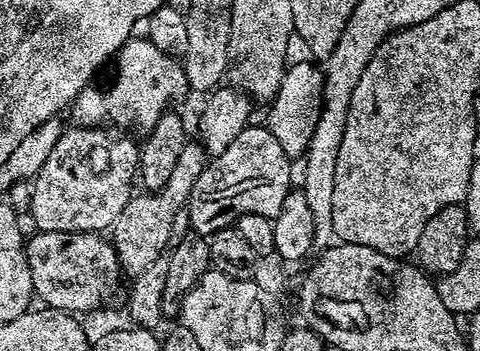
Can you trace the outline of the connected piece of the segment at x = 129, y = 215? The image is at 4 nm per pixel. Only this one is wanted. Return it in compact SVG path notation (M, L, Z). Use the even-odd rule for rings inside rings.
M186 142L183 153L179 153L179 161L175 164L175 170L171 173L167 185L163 185L158 191L134 194L123 209L123 213L119 213L119 217L113 222L111 242L121 259L121 268L126 276L141 275L148 266L153 266L155 261L162 259L170 250L171 244L174 242L173 230L177 227L177 218L180 215L182 218L191 189L195 185L195 181L199 181L199 177L207 165L206 148L200 142L197 143Z

